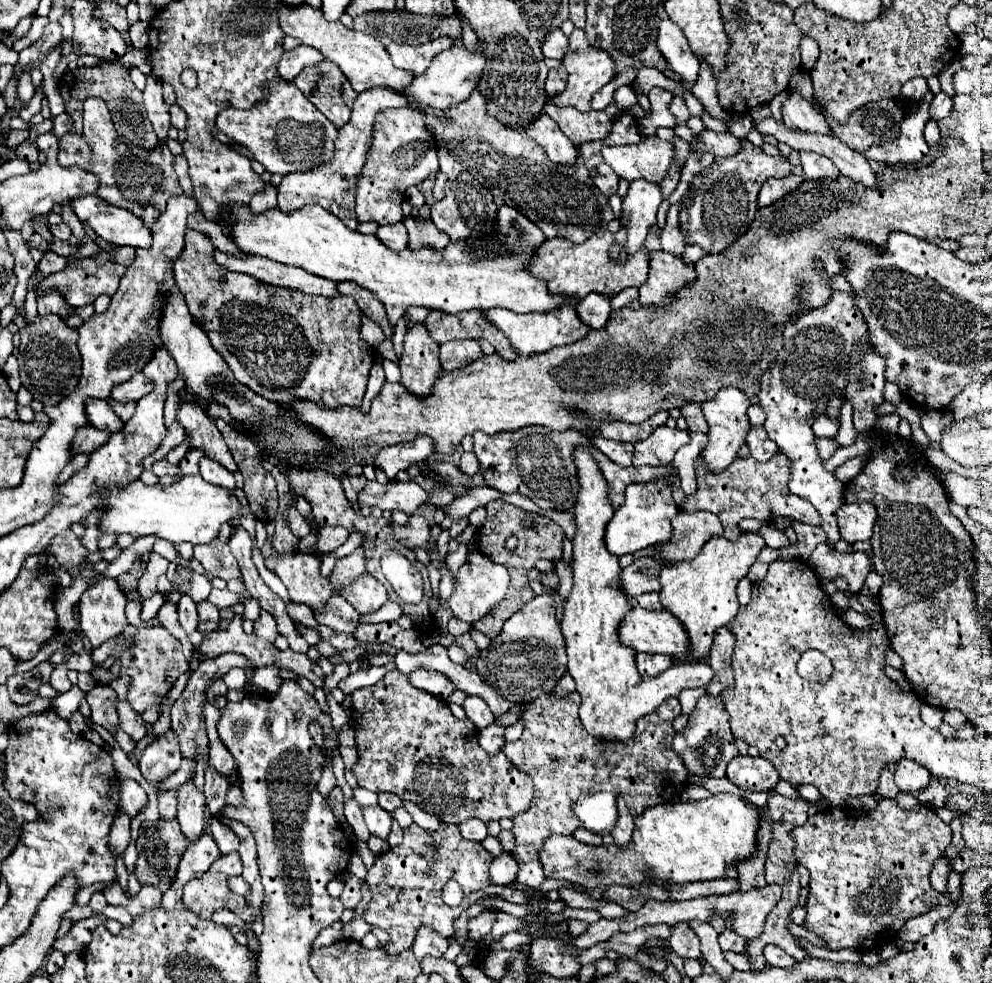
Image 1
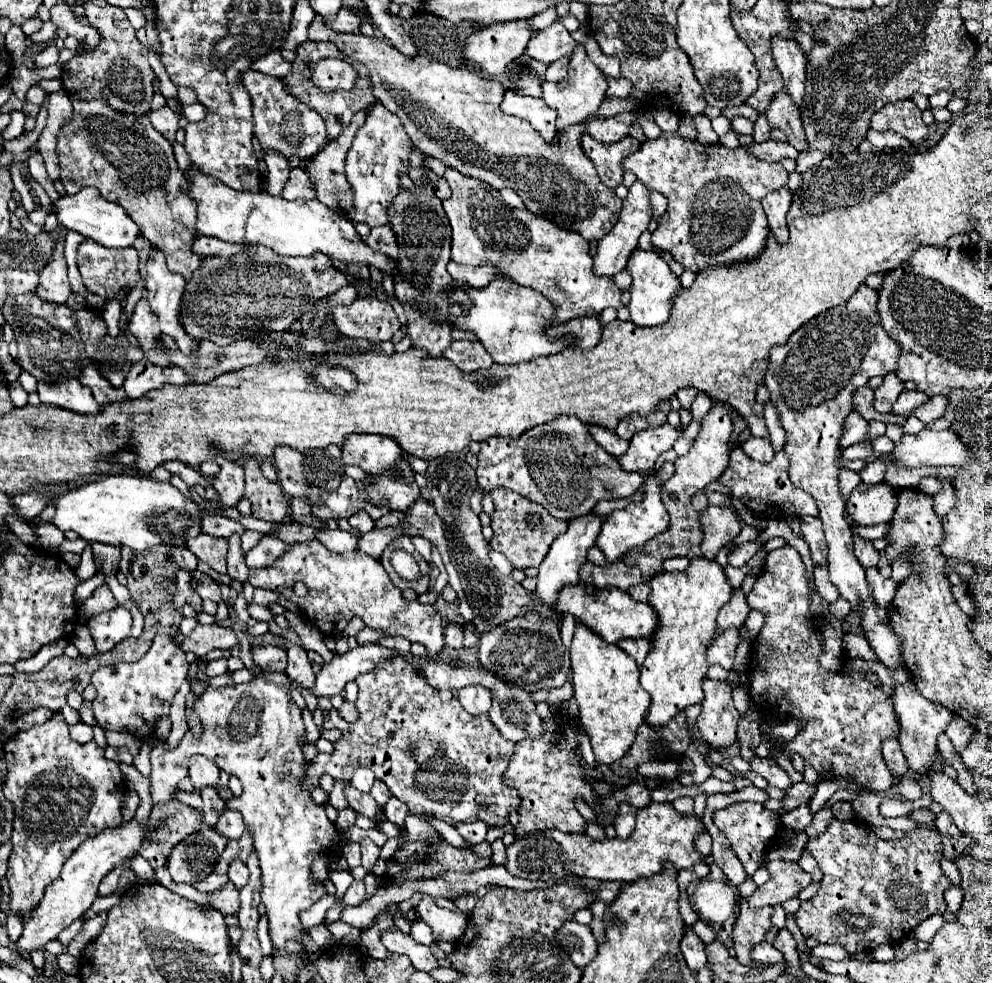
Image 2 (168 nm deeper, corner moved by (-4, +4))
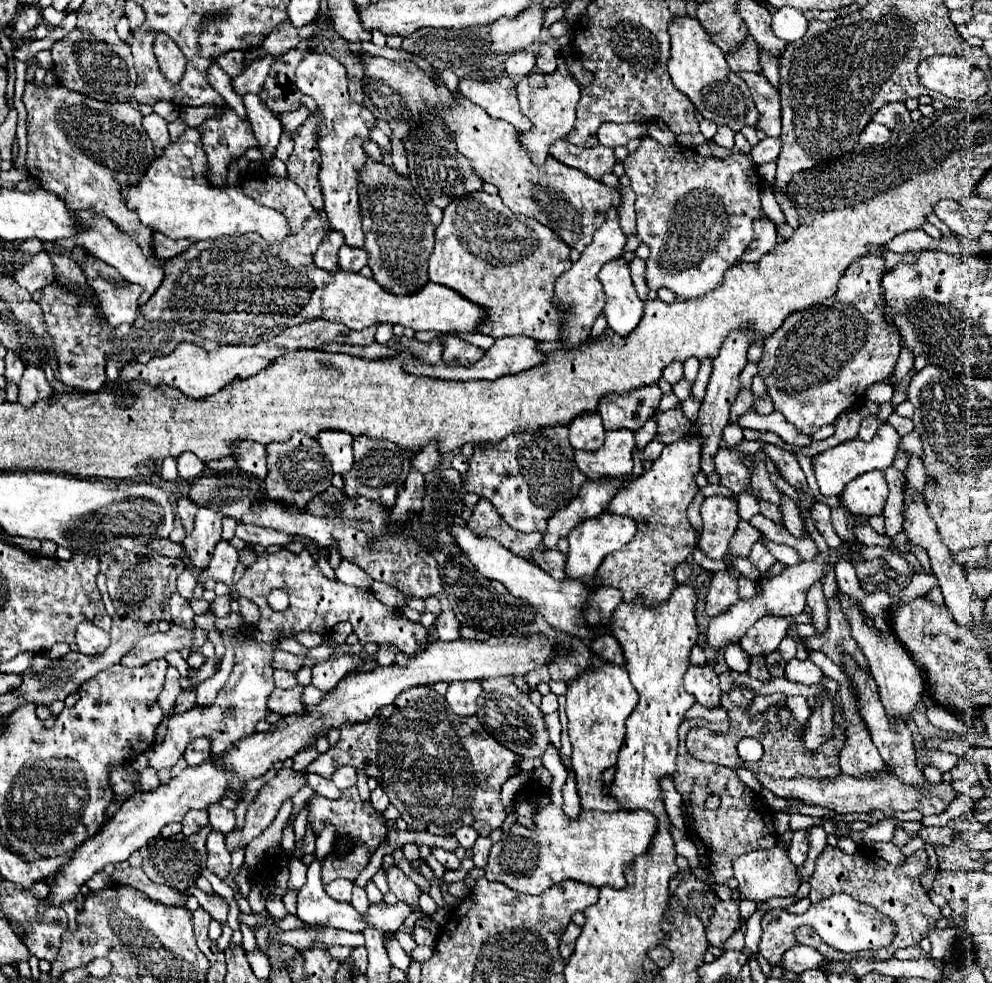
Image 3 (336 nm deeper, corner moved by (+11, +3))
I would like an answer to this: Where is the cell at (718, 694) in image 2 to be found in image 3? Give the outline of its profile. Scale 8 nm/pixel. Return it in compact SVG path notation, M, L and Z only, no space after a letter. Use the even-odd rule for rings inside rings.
M690 665L684 675L684 687L688 693L696 697L696 701L704 707L720 705L720 687L718 675L710 665Z

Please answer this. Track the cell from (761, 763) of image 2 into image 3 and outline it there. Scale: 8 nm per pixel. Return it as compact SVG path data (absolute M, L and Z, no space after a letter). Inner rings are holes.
M756 773L758 781L772 791L776 797L782 799L798 799L804 805L818 805L828 807L836 813L870 813L870 811L910 811L916 809L922 815L940 815L948 807L948 803L936 805L936 785L932 787L932 793L924 797L924 793L916 793L912 785L904 785L902 781L896 781L892 773L886 775L866 775L866 777L852 777L852 775L840 775L836 779L810 779L810 777L796 777L796 779L774 779L766 773Z

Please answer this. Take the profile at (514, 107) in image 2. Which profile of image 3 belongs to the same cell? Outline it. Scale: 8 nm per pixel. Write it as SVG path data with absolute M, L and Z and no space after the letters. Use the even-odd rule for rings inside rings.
M462 77L458 83L458 91L468 97L468 101L480 105L490 117L508 121L518 131L526 131L532 123L522 115L516 97L516 85L510 77L494 77L494 79L472 79Z

